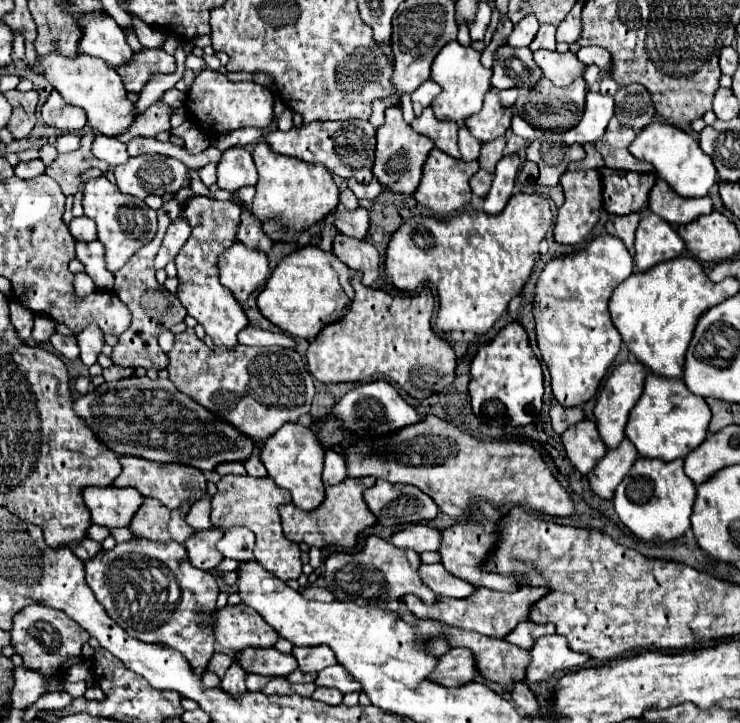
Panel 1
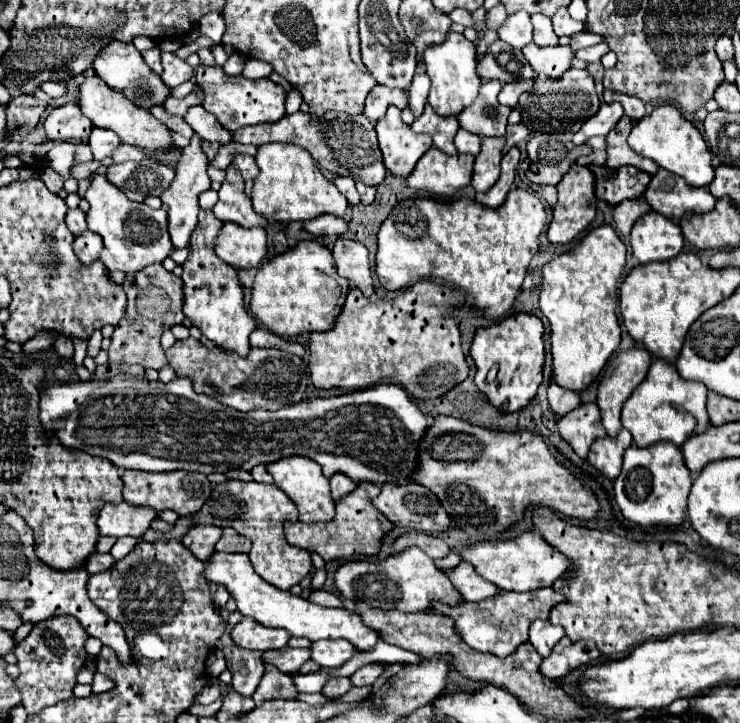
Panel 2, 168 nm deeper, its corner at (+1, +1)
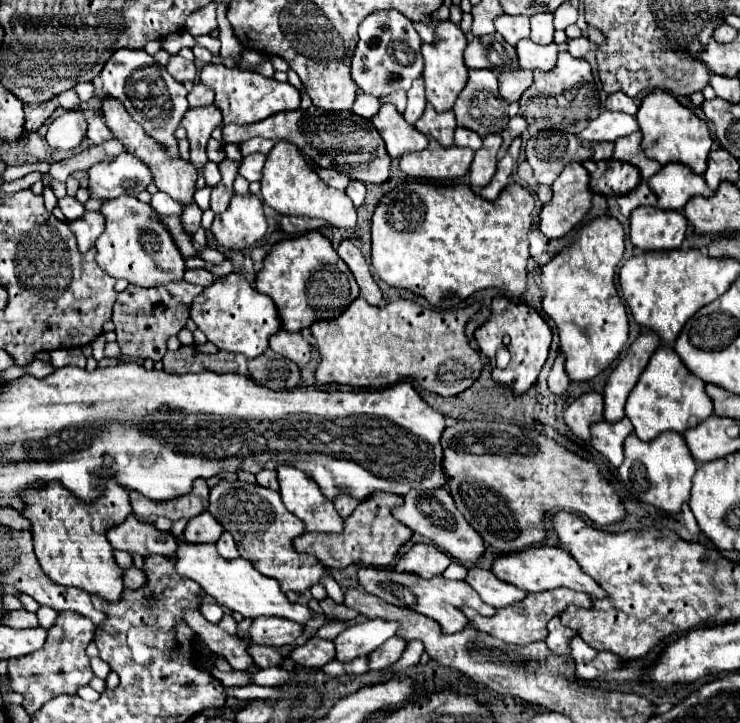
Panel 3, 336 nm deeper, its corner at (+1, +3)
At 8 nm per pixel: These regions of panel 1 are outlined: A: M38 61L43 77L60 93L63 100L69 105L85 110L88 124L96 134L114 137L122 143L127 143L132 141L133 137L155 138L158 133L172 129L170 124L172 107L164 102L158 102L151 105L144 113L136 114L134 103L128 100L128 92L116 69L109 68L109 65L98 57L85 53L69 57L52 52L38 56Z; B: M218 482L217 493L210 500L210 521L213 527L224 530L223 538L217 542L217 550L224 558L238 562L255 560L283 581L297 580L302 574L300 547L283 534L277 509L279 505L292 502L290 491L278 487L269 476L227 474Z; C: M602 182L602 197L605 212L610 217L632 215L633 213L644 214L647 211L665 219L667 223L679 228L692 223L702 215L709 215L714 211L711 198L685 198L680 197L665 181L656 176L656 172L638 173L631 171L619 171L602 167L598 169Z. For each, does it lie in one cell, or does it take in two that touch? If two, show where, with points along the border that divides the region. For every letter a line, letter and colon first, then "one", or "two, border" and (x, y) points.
A: two, border (136, 114), (131, 121), (131, 125), (125, 131), (113, 136)
B: two, border (224, 530), (236, 525), (248, 528), (255, 538), (253, 546), (254, 559)
C: two, border (657, 177), (654, 185), (648, 192), (647, 210)

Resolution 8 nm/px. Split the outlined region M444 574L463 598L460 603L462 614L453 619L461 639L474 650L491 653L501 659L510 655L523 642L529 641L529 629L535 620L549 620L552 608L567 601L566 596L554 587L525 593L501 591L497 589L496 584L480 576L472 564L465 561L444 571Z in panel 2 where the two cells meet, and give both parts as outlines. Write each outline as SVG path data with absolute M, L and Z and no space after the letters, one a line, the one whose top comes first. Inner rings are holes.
M460 562L460 565L444 571L444 574L448 576L453 588L456 588L465 602L480 602L501 593L496 584L480 576L469 562Z
M544 587L525 593L501 591L497 596L480 602L461 602L462 614L456 616L453 623L456 630L460 632L461 639L469 647L503 659L516 650L520 644L529 641L529 629L535 620L549 620L552 608L564 601L567 601L566 596L554 587Z

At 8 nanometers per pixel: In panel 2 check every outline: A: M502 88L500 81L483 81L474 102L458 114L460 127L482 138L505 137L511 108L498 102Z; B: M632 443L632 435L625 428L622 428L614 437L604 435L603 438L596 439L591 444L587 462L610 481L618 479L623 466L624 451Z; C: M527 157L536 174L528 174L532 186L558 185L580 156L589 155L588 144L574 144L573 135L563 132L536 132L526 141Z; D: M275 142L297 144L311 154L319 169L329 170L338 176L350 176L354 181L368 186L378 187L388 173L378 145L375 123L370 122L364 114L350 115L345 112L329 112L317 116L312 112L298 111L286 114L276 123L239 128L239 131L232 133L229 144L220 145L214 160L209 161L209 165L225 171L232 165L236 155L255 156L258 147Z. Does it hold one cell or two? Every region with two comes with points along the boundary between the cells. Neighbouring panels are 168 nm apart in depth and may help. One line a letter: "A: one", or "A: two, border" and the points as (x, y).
A: one
B: one
C: one
D: two, border (231, 141), (245, 144), (252, 143), (257, 147)

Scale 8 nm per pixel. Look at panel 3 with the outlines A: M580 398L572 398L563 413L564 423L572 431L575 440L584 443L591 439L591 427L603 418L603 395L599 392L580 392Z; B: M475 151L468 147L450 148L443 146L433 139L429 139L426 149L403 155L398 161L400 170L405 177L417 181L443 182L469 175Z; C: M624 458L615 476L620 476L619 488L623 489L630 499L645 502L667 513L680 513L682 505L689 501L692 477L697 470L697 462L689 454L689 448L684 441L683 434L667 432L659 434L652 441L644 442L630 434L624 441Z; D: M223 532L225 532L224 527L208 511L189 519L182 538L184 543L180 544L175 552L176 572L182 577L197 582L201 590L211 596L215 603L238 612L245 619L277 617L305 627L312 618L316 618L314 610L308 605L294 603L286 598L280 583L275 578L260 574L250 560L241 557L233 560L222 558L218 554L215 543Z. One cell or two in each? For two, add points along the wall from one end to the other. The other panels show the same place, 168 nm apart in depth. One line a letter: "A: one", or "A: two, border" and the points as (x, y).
A: one
B: one
C: one
D: two, border (184, 543), (199, 544), (214, 543)

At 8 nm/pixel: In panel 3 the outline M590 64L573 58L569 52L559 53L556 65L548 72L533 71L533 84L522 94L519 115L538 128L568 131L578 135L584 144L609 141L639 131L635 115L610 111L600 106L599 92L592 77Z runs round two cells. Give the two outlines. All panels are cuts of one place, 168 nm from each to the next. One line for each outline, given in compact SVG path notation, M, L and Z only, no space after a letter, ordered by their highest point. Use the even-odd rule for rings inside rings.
M569 52L559 53L552 70L533 71L533 84L519 101L520 117L538 128L563 130L578 135L591 120L598 118L602 109L592 74L590 64L585 59L573 58Z
M602 108L598 118L591 120L588 126L578 133L578 137L584 144L590 145L603 141L614 142L621 136L636 131L639 131L639 127L635 115Z

